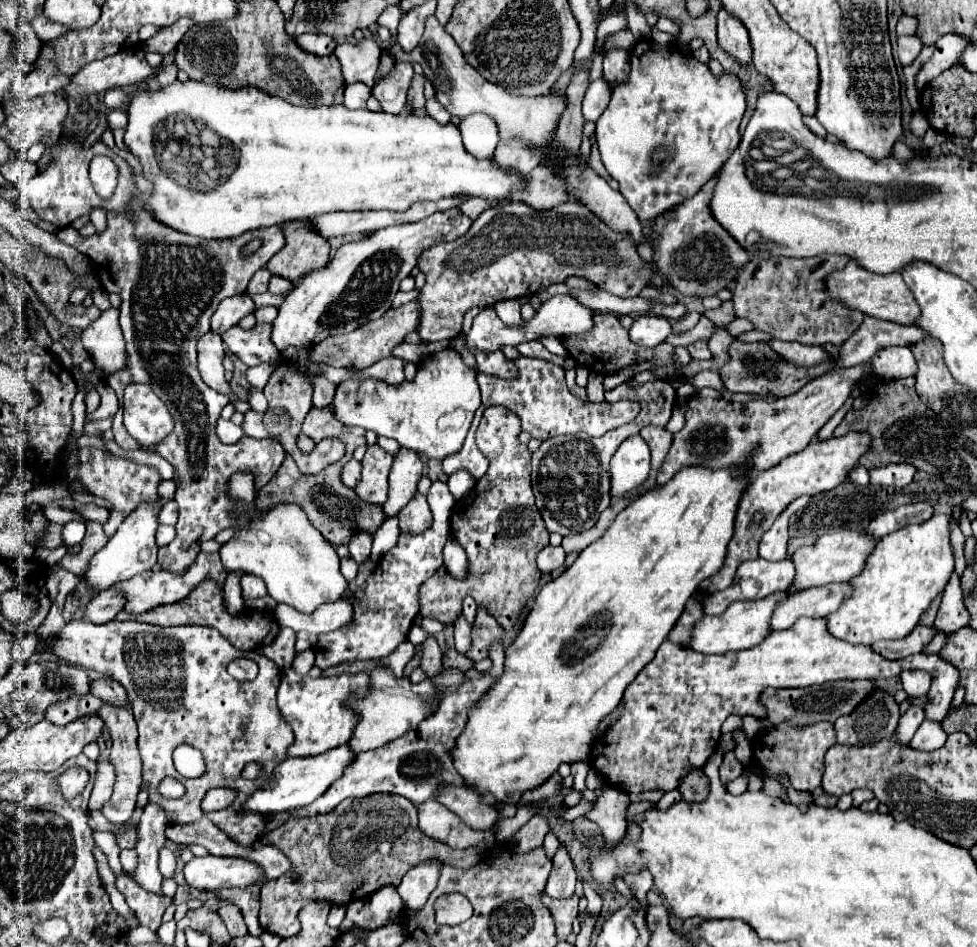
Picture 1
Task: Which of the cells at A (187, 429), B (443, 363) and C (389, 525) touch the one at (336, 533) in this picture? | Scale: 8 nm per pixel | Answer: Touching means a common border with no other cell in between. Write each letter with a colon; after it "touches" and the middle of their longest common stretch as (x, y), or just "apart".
A: touches (273, 475)
B: touches (354, 426)
C: touches (379, 525)

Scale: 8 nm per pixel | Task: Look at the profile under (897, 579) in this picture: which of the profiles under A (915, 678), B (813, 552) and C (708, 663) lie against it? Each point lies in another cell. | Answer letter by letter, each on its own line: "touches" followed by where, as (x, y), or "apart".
A: apart
B: touches (864, 562)
C: touches (841, 639)

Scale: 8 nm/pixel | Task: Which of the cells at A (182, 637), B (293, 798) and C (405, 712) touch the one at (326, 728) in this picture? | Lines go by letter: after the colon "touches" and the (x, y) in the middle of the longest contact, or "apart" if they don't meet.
A: touches (282, 716)
B: touches (318, 754)
C: touches (352, 709)

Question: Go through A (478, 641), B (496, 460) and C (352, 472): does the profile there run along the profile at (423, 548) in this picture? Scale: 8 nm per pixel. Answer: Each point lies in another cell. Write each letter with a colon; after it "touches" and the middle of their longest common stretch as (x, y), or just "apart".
A: apart
B: touches (422, 583)
C: apart

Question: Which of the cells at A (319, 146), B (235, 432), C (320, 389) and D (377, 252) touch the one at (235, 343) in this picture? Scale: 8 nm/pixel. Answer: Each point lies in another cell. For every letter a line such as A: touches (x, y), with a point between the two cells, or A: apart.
A: apart
B: apart
C: apart
D: touches (271, 341)

